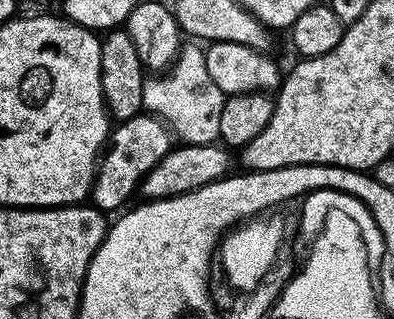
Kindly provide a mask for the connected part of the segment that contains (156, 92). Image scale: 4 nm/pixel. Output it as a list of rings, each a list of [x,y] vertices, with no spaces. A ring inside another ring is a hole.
[[[182,47],[180,56],[168,74],[146,79],[143,96],[139,99],[145,105],[144,111],[148,115],[159,117],[182,145],[207,146],[221,140],[227,97],[223,90],[219,90],[219,86],[215,86],[207,70],[205,54],[204,47]]]

